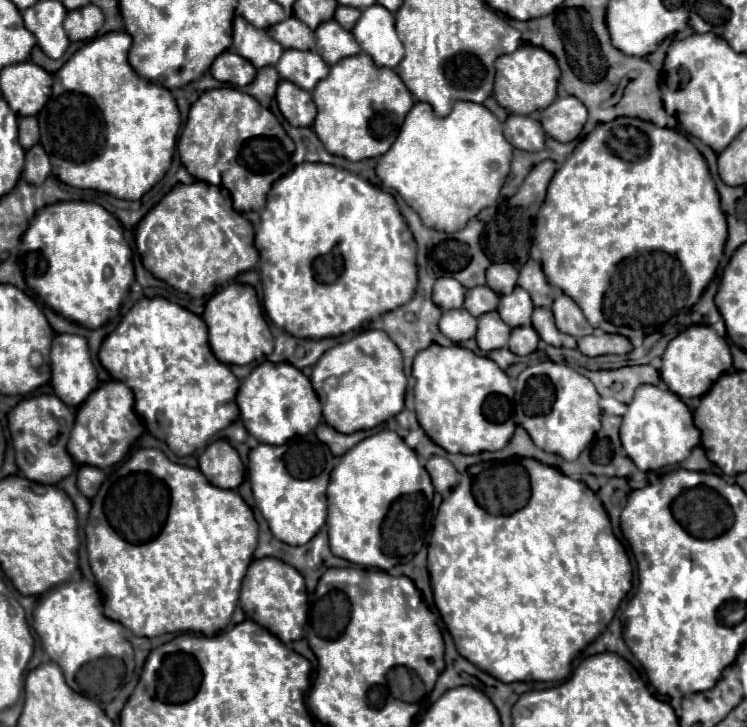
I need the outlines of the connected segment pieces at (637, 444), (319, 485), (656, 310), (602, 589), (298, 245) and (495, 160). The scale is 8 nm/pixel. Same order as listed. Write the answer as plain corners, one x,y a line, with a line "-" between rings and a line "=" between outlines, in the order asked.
644,385
636,389
634,401
622,419
620,441
640,471
656,471
666,465
682,463
690,451
700,445
700,431
692,421
690,409
678,395
656,385
=
260,443
258,447
254,447
248,457
248,480
256,499
256,506
268,521
272,535
288,545
306,545
326,523
326,487
332,471
332,461
328,455
320,455
320,477
316,477
316,481
302,481
294,479
286,471
284,453
284,445
272,447
=
618,117
610,123
600,123
590,135
586,135
574,153
564,161
564,165
554,173
548,195
544,205
540,207
540,213
534,221
534,233
530,257
540,257
544,275
548,283
560,287
568,297
576,301
576,305
584,311
584,317
592,327
598,327
606,333
618,333
628,337
636,347
642,345
644,329
646,327
658,327
678,311
688,311
696,305
698,297
706,289
706,285
712,281
716,267
720,263
724,243
726,243
726,219
720,209
720,197
716,187
712,187
712,175
708,171
706,159
700,155
700,151
678,131
674,129
662,129
662,127
648,127
652,123
632,117
=
522,459
522,465
528,469
530,475
530,485
532,485
532,497
528,505
516,513
507,516
494,516
487,513
482,507
476,505
476,501
471,491
471,476
464,474
460,483
452,489
452,493
442,501
436,515
430,541
428,543
428,571
432,591
434,591
434,603
438,607
438,612
444,621
458,653
480,667
482,671
490,673
492,677
500,679
502,683
514,683
519,681
559,681
570,673
570,663
572,659
580,654
588,645
592,643
612,621
618,605
632,589
634,571
624,545
614,537
612,525
608,519
608,513
602,505
602,501
596,497
596,493
582,481
570,479
564,473
560,473
556,467
544,465
536,459
=
302,163
293,168
292,173
286,174
286,177
278,179
272,185
272,191
268,193
268,199
264,209
260,212
260,222
255,226
254,247
258,249
260,279
262,289
264,289
264,309
266,315
270,317
270,321
288,331
294,337
310,337
310,339
322,339
322,337
338,337
342,333
348,333
360,329
369,323
378,319
380,315
406,305
416,291
418,279
416,279
416,241
404,221
404,217
398,211
396,199
374,187
370,181
346,171
346,169
338,169
334,165
326,165
326,163
=
458,101
448,117
438,119
430,113
428,103
416,103
406,115
396,143
380,157
376,175
384,187
400,193
400,197
422,217
424,225
440,231
458,231
484,207
496,203
496,197
510,171
512,151
514,147
502,135
502,123
484,105

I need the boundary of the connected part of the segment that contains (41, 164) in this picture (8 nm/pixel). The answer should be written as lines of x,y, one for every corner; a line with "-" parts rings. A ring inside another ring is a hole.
36,145
26,151
26,167
22,171
22,179
32,185
42,185
50,175
50,159
44,153
42,145

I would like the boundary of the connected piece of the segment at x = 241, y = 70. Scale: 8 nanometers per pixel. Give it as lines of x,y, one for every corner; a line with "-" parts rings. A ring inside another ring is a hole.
234,51
220,53
214,59
210,71
212,71
214,79
224,81
224,83
232,83
236,87
248,85
256,75
256,67
252,67
252,63
248,63
244,57
240,57

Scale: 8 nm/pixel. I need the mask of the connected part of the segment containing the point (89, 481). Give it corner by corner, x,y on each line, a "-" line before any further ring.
82,465
78,469
78,489
88,499
92,499
96,495
98,487
102,485
102,481
104,481
104,471
102,469
88,467
88,465

